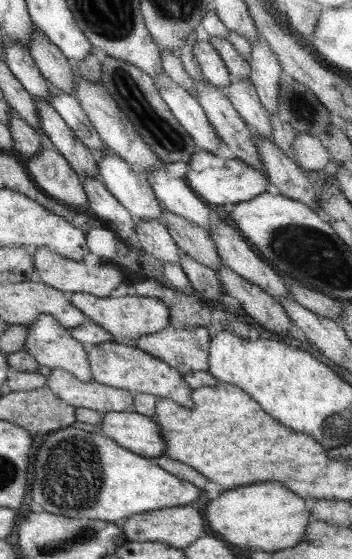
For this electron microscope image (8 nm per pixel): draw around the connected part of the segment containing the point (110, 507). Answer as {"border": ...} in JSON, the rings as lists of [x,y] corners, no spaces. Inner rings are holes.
{"border":[[[67,426],[49,435],[35,453],[31,497],[43,511],[120,524],[137,513],[197,502],[201,488],[167,472],[103,434]]]}

